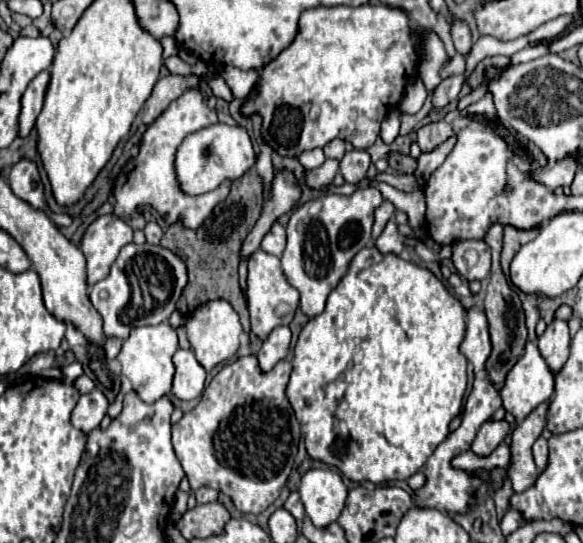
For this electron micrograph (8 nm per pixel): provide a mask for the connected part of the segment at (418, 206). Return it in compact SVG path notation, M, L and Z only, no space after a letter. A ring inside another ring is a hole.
M376 183L376 187L380 189L382 197L388 199L390 203L394 203L396 209L404 211L408 215L408 225L412 229L418 229L424 223L424 213L426 213L426 203L424 203L424 193L422 187L418 187L412 193L402 193L386 183Z

